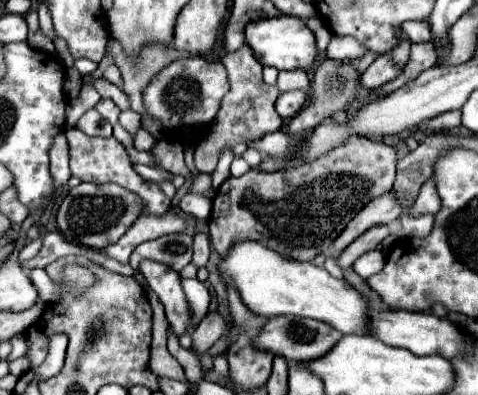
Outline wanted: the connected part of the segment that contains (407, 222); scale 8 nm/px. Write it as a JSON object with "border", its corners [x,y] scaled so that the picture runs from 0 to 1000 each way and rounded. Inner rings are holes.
{"border":[[[841,544],[837,549],[837,595],[841,600],[895,600],[908,570],[908,544],[879,544],[879,549],[858,549]]]}

